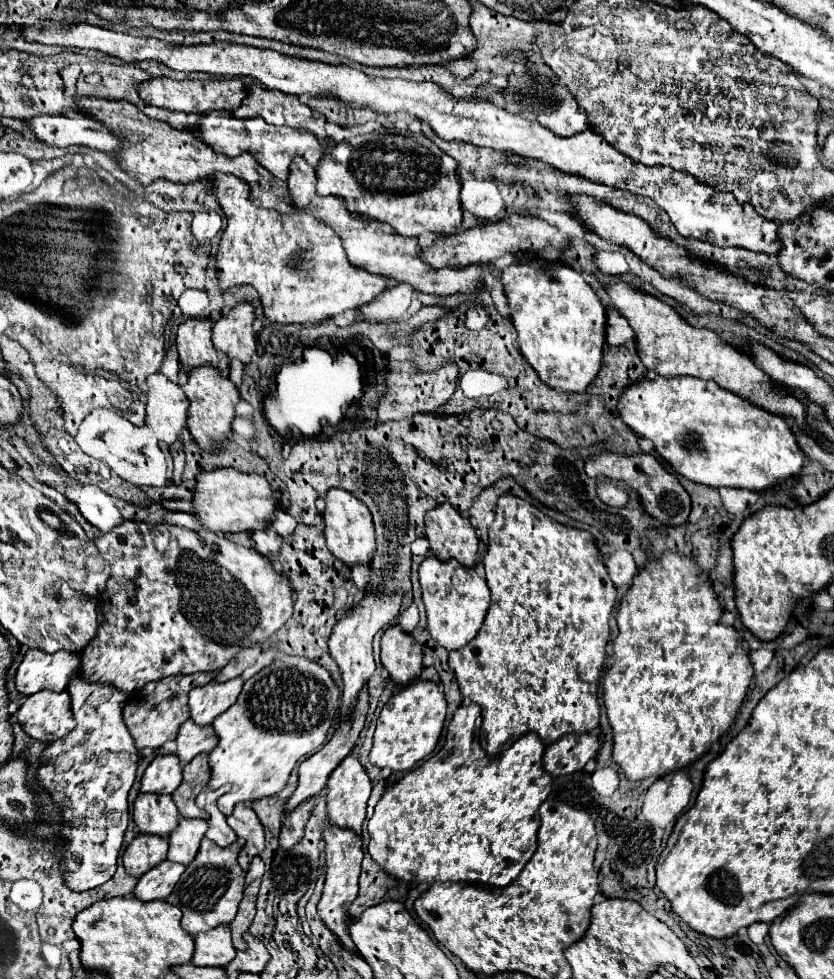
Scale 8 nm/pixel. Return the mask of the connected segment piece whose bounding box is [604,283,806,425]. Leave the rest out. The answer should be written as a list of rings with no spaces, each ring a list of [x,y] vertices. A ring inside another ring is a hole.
[[[626,283],[604,285],[604,289],[610,295],[614,307],[628,319],[630,327],[634,329],[640,359],[650,371],[662,377],[690,375],[690,377],[700,377],[700,379],[714,379],[720,387],[748,399],[750,403],[770,413],[790,417],[798,425],[806,425],[804,405],[796,401],[794,397],[772,389],[768,375],[760,367],[756,367],[746,355],[726,345],[714,331],[690,327],[684,319],[680,319],[680,315],[670,305],[666,305],[664,301],[656,297],[640,293]]]

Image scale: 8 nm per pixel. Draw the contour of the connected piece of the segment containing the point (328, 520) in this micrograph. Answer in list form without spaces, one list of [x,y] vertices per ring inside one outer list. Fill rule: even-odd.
[[[330,489],[326,493],[324,501],[326,501],[324,537],[326,537],[328,549],[334,553],[334,557],[338,557],[348,567],[370,563],[372,555],[374,555],[374,549],[376,549],[376,541],[374,541],[372,515],[370,515],[368,507],[344,489]]]

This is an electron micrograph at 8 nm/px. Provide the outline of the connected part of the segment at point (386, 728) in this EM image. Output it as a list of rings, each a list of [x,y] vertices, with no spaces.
[[[414,681],[402,687],[390,701],[382,707],[374,745],[370,751],[370,763],[384,769],[390,767],[392,771],[410,771],[422,759],[426,759],[438,745],[446,719],[446,699],[444,693],[432,681]]]

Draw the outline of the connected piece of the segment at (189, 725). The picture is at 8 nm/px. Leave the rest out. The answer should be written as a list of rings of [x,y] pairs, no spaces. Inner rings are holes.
[[[190,719],[180,727],[176,743],[178,743],[178,757],[182,765],[188,765],[196,755],[210,753],[218,745],[218,739],[212,725],[200,727]]]

